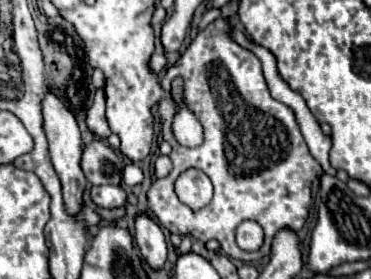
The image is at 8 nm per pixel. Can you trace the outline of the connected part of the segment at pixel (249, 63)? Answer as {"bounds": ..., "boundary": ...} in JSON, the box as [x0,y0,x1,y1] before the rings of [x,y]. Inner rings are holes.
{"bounds":[146,19,322,263],"boundary":[[[224,19],[210,23],[186,47],[178,65],[172,65],[160,81],[162,89],[170,91],[172,81],[182,77],[182,99],[202,123],[204,143],[200,147],[188,149],[176,141],[171,129],[176,101],[162,99],[160,117],[164,123],[161,134],[172,145],[170,159],[174,169],[166,179],[154,181],[146,197],[148,213],[154,215],[170,233],[192,233],[194,239],[200,239],[202,243],[218,239],[228,257],[250,263],[270,255],[272,237],[278,233],[278,229],[292,227],[298,231],[304,225],[312,205],[310,187],[312,181],[322,175],[322,167],[310,155],[294,111],[270,95],[262,75],[260,59],[252,51],[234,43],[228,37],[228,31],[230,25]],[[226,109],[234,109],[234,129],[224,129]],[[190,167],[204,171],[214,185],[212,201],[200,211],[192,211],[188,205],[184,205],[174,191],[178,175]],[[244,219],[252,219],[264,229],[264,245],[256,253],[240,251],[236,245],[234,233]]]}

